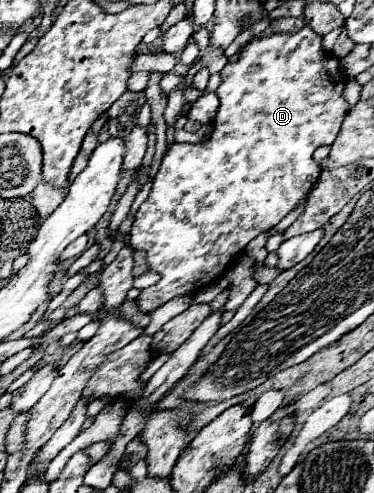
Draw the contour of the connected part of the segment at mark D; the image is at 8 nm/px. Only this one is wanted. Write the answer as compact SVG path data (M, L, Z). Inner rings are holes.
M303 27L297 33L283 33L283 35L271 35L271 37L261 37L261 39L253 39L249 45L245 45L245 49L241 51L241 57L237 61L229 61L223 69L221 69L221 85L217 89L217 97L219 97L219 111L217 117L213 121L213 131L209 137L209 143L205 145L189 145L189 143L173 143L171 149L165 153L159 173L155 175L155 183L151 189L151 195L147 197L147 201L139 207L133 229L131 229L131 239L129 243L137 249L143 249L147 253L147 263L149 267L161 275L159 283L153 287L147 287L141 291L141 295L137 297L141 311L153 311L159 305L163 305L165 301L177 297L177 295L185 295L185 293L193 293L203 289L207 283L211 283L213 279L217 279L225 267L229 267L239 253L245 249L245 245L257 237L261 231L267 231L271 227L275 227L315 185L321 169L313 159L313 151L321 145L331 145L341 129L341 123L349 111L349 105L343 99L343 87L347 83L345 75L339 71L339 61L335 57L331 57L331 53L321 49L321 39L315 31L311 31L311 27Z

